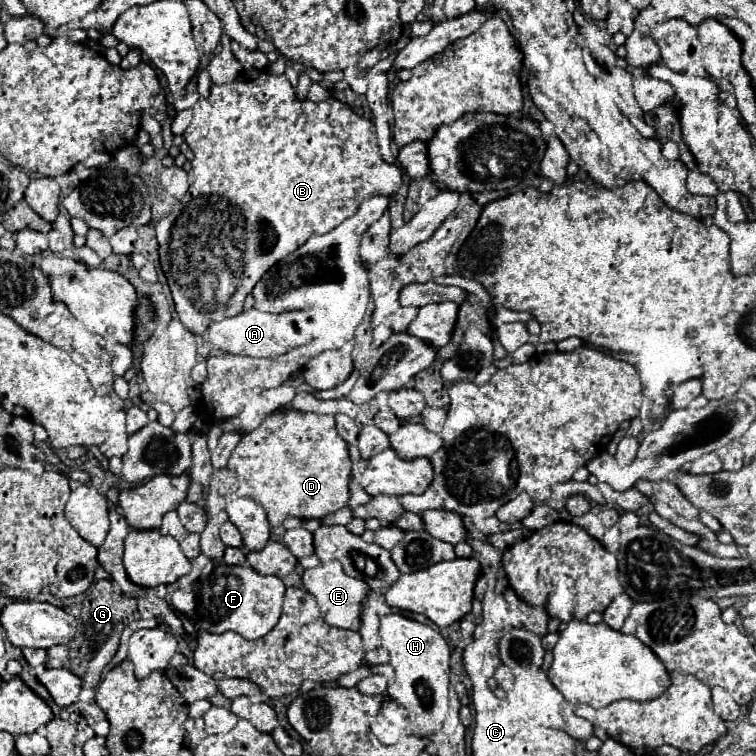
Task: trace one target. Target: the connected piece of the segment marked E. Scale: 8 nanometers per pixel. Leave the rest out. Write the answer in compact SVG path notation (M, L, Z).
M336 560L332 562L322 562L310 570L304 570L302 574L302 586L316 598L316 604L320 608L320 618L328 622L330 626L336 628L348 628L356 630L358 628L358 612L360 612L360 602L364 594L368 592L368 584L360 578L348 576Z

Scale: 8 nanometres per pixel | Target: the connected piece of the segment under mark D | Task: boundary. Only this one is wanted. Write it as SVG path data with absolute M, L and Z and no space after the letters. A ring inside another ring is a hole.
M278 410L270 414L256 430L244 434L226 468L238 478L238 496L248 496L264 506L272 526L282 524L286 516L324 518L348 504L348 478L352 460L346 452L346 442L336 432L334 416L304 414L296 410Z

